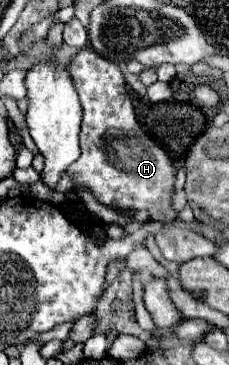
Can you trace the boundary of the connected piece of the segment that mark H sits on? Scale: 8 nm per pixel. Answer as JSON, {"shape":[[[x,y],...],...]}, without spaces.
{"shape":[[[82,48],[82,52],[76,54],[76,58],[70,64],[72,80],[76,84],[80,104],[84,108],[84,120],[80,130],[80,158],[66,170],[72,184],[78,190],[90,190],[94,198],[114,210],[132,210],[140,212],[146,210],[152,220],[174,224],[178,222],[178,212],[172,208],[172,196],[174,196],[174,182],[176,182],[176,160],[156,142],[154,138],[148,138],[148,132],[142,130],[140,122],[136,120],[128,88],[124,82],[124,76],[118,68],[118,64],[100,58],[96,52],[88,52],[90,48]]]}

